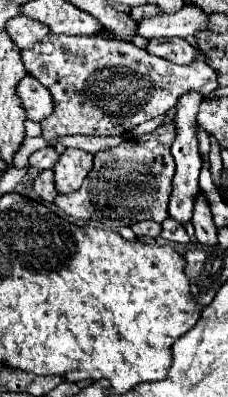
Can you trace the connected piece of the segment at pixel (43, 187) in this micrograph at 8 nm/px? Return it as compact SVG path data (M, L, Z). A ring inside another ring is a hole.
M44 170L34 178L34 192L48 202L52 202L54 196L58 196L58 190L54 188L54 170Z

